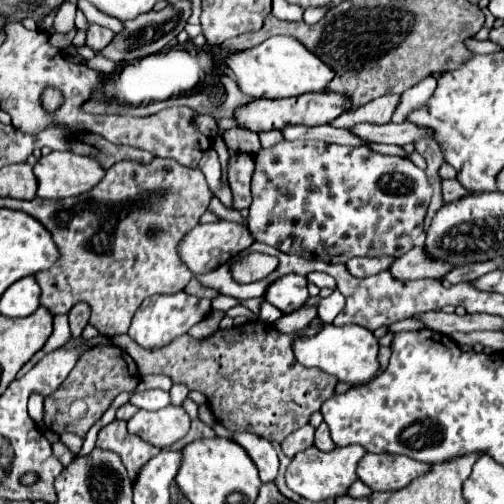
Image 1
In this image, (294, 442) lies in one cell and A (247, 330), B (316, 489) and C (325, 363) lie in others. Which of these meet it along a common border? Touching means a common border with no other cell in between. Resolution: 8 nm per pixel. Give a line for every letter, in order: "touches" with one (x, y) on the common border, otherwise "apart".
A: touches (294, 431)
B: touches (300, 451)
C: apart

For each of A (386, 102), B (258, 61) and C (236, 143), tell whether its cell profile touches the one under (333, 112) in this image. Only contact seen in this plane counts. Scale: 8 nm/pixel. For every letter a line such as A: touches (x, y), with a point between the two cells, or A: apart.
A: touches (340, 115)
B: touches (289, 97)
C: touches (248, 129)

